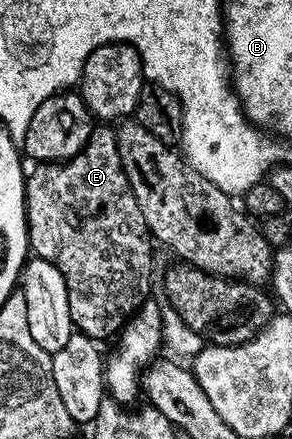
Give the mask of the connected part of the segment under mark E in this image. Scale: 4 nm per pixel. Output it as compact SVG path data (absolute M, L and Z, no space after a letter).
M99 125L91 129L88 144L76 157L67 158L65 162L38 164L33 168L35 170L31 174L29 171L24 178L29 249L60 270L67 285L70 318L81 333L95 340L109 334L117 335L142 303L151 297L150 277L154 274L150 229L146 227L140 204L136 204L136 196L132 196L128 176L124 176L117 133L109 125Z

